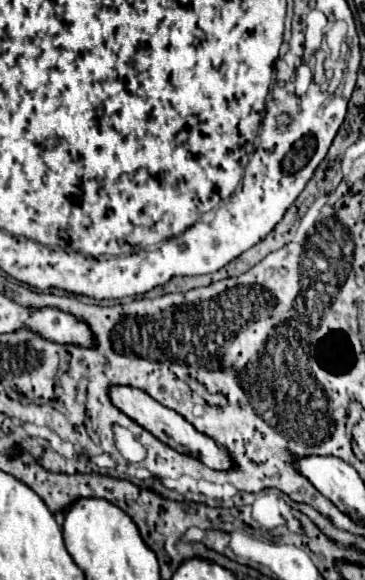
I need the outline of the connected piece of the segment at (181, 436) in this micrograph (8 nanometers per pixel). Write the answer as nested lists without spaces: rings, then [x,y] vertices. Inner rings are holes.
[[[110,386],[108,388],[108,398],[110,402],[122,412],[126,414],[128,418],[132,418],[136,424],[140,424],[142,428],[146,428],[150,434],[154,434],[158,440],[162,440],[164,444],[168,444],[170,448],[182,452],[182,454],[188,454],[192,458],[198,458],[202,460],[208,468],[214,468],[214,470],[224,470],[224,468],[232,468],[232,460],[228,460],[228,454],[208,436],[196,432],[192,428],[192,424],[188,424],[178,412],[172,412],[170,408],[162,406],[160,402],[156,402],[152,396],[148,396],[146,392],[138,390],[138,388],[132,388],[132,386]]]

